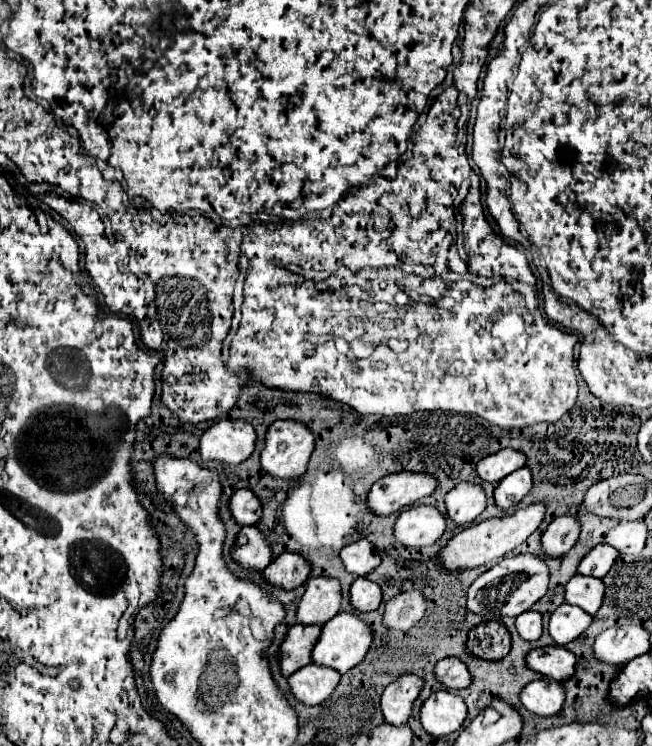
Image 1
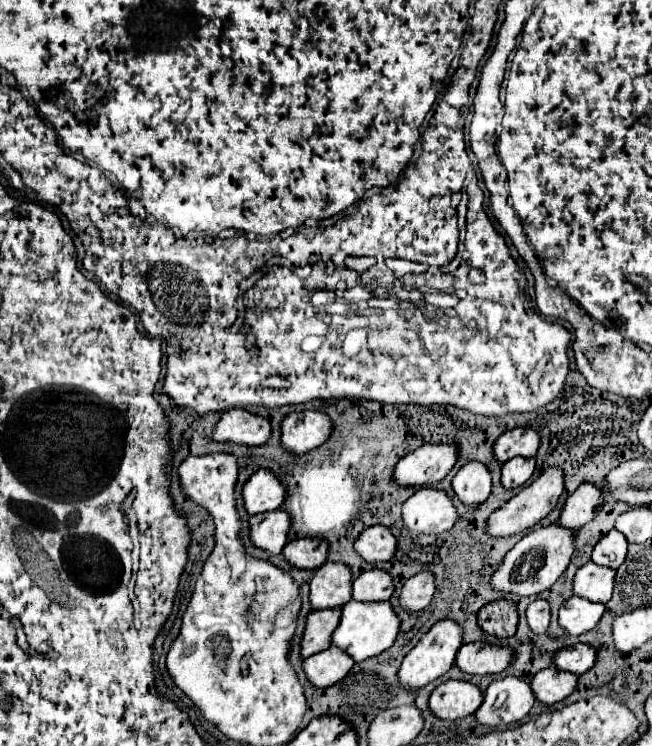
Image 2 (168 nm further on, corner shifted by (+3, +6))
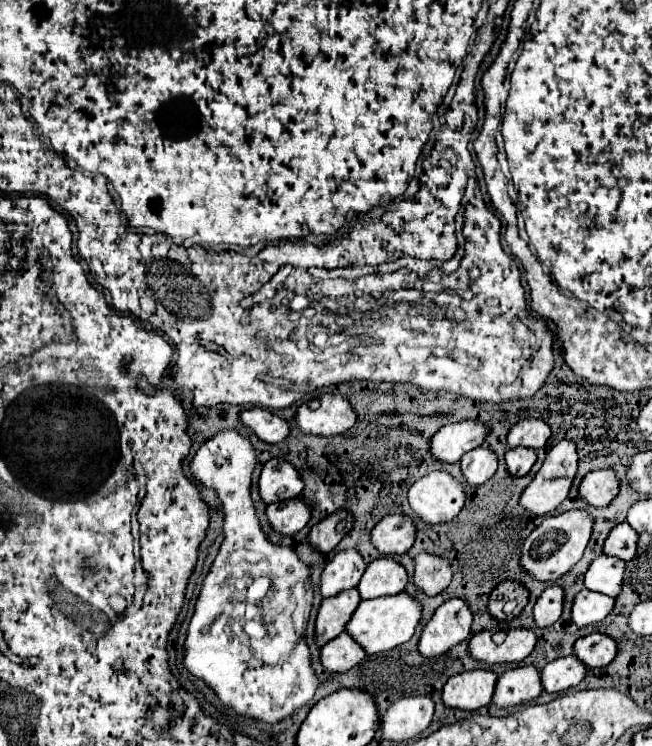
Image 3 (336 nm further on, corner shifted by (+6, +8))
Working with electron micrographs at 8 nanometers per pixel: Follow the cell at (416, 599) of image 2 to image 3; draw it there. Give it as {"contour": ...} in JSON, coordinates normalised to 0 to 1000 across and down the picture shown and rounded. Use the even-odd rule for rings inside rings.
{"contour":[[[643,741],[637,747],[637,784],[655,798],[673,798],[689,787],[692,779],[692,757],[683,747],[670,747],[661,741]]]}

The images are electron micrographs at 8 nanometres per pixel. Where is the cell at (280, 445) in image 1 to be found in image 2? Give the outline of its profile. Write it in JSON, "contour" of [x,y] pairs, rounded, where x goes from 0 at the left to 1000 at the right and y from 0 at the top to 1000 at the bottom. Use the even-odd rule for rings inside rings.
{"contour":[[[488,551],[442,554],[429,567],[433,599],[451,610],[463,610],[494,597],[509,578],[503,556]]]}

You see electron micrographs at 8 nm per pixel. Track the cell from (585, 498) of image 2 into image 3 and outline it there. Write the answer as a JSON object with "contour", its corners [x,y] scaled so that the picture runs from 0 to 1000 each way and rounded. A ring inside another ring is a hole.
{"contour":[[[940,629],[906,631],[894,639],[894,647],[888,653],[888,666],[906,674],[910,680],[928,680],[937,674],[940,666],[946,666],[949,650],[952,645]]]}

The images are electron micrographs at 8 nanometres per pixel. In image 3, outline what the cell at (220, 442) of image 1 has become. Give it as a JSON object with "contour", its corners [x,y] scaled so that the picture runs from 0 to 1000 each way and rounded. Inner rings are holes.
{"contour":[[[382,548],[370,554],[370,564],[410,594],[431,594],[443,583],[443,567],[410,548]]]}

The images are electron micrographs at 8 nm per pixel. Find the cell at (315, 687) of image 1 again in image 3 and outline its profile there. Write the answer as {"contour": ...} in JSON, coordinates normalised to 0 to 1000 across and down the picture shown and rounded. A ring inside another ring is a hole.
{"contour":[[[523,849],[520,854],[508,857],[502,865],[492,867],[492,889],[502,899],[526,902],[535,899],[541,891],[548,891],[560,881],[560,873],[554,865],[535,854],[535,849]]]}

